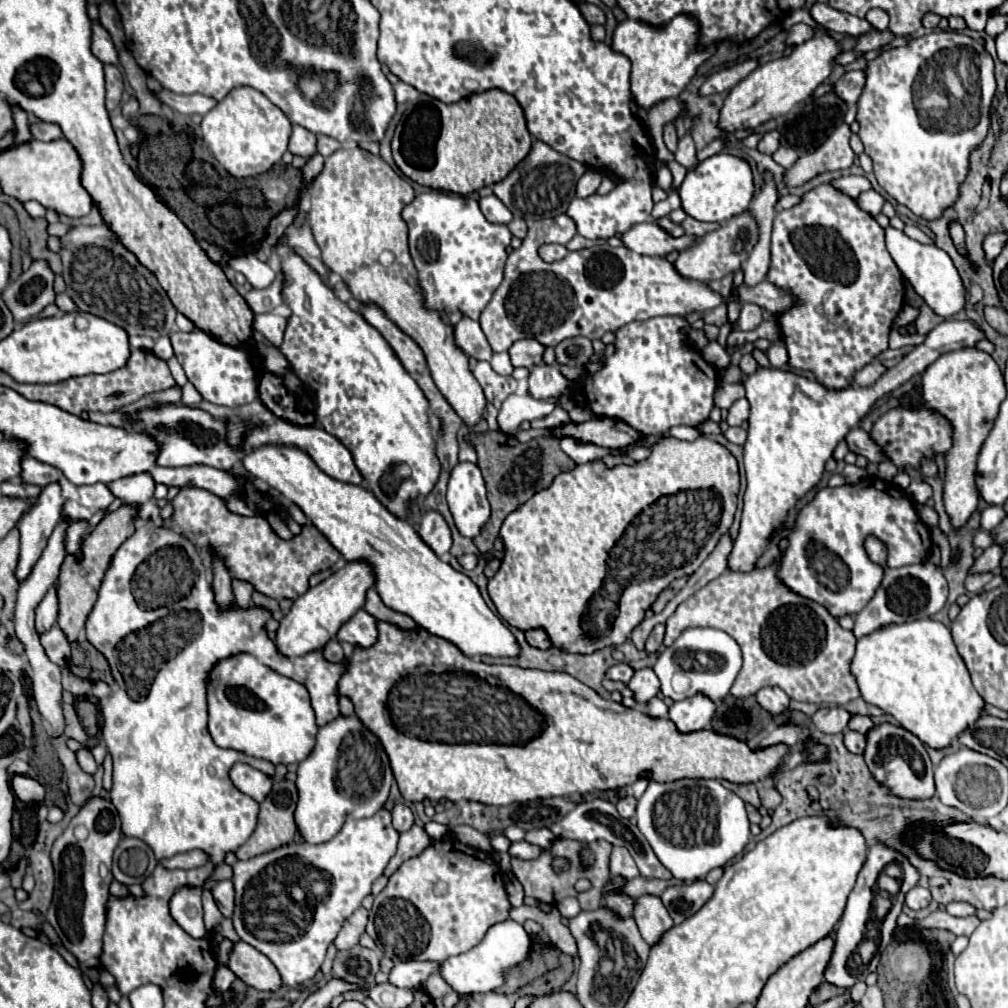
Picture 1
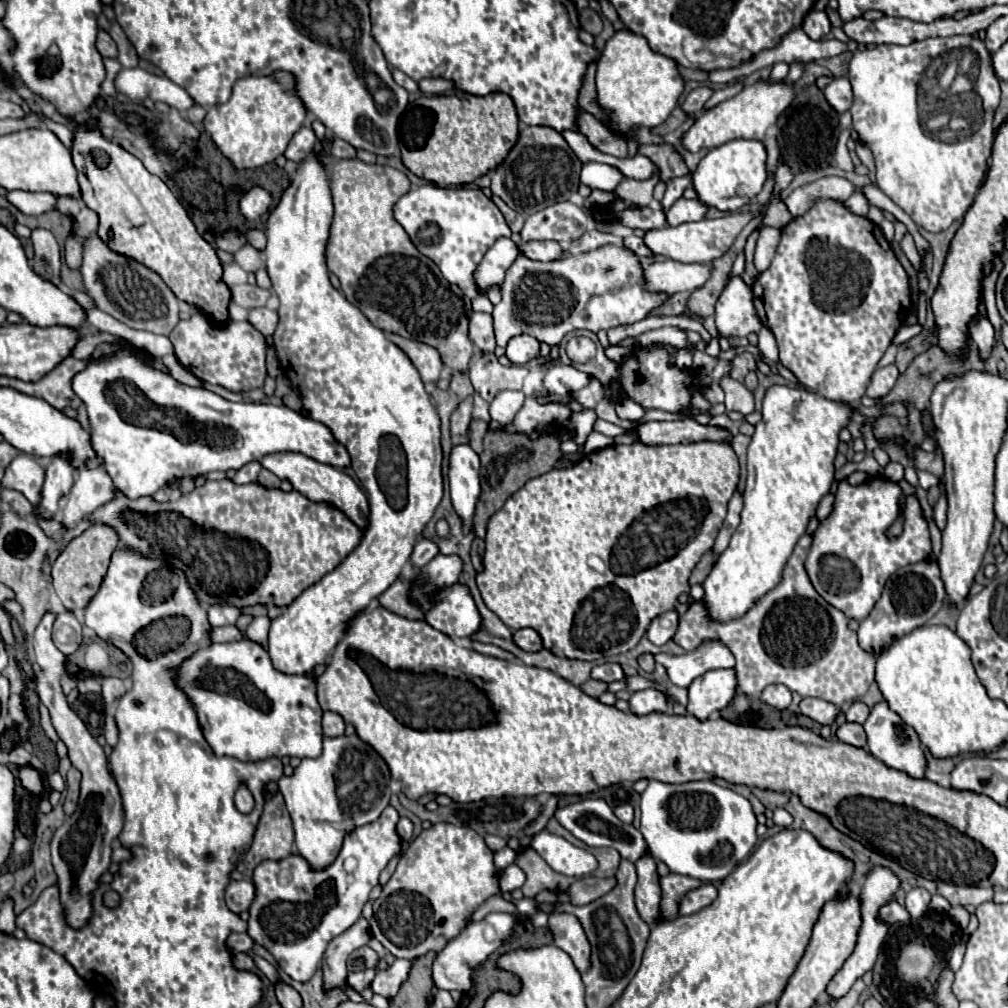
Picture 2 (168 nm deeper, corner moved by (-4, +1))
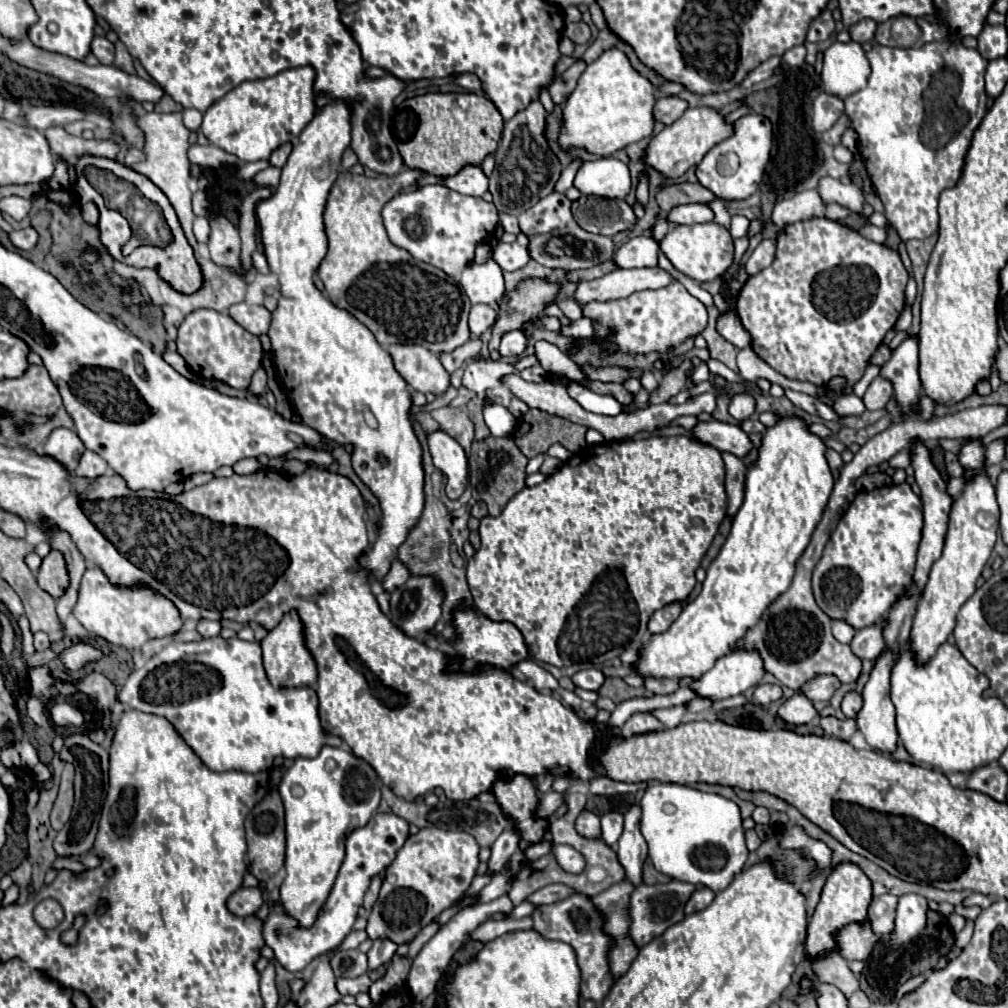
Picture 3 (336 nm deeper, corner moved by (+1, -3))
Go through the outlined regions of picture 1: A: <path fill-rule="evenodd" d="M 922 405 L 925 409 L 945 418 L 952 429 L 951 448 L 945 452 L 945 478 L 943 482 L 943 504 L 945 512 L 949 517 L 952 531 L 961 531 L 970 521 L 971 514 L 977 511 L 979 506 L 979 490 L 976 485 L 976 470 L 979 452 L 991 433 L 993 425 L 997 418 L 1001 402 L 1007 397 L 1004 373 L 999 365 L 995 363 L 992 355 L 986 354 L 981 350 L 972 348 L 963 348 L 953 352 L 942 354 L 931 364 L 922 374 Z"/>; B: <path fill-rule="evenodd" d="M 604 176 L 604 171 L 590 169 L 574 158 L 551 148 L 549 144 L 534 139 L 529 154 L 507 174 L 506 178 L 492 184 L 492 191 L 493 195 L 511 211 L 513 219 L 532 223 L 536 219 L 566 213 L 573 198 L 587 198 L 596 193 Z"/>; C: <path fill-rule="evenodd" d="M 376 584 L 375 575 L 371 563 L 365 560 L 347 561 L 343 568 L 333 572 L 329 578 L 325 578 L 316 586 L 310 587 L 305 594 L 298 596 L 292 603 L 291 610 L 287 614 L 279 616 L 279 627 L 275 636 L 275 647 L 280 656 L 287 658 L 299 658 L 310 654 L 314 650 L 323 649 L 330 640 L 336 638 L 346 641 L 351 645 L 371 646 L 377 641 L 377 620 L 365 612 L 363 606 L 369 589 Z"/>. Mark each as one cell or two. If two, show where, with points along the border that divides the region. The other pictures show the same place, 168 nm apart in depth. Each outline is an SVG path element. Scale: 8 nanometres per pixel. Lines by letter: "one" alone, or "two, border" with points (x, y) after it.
A: one
B: two, border (589, 168), (576, 181), (576, 196)
C: two, border (362, 609), (359, 609), (338, 630), (336, 637)

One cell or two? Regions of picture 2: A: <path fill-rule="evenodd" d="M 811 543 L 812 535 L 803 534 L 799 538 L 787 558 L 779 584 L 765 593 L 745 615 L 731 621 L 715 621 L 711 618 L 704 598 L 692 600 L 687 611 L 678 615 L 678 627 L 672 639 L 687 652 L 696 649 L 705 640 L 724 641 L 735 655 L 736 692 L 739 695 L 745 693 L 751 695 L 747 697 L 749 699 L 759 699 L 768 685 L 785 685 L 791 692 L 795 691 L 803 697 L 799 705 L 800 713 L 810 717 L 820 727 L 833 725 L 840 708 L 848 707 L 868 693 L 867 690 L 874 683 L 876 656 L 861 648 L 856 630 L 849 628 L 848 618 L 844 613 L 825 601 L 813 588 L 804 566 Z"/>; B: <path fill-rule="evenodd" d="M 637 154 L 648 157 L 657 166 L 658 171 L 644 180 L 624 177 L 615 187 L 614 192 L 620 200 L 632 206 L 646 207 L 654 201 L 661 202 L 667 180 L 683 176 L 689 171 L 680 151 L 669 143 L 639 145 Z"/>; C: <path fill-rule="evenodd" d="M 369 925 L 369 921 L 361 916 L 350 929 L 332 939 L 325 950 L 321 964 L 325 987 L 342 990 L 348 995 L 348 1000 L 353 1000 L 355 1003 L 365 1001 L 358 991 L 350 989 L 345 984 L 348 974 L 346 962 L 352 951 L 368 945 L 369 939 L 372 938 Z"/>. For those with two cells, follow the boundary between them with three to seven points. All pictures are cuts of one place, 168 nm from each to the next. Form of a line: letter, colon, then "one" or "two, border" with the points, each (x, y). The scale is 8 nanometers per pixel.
A: two, border (803, 698), (806, 696), (823, 698), (841, 707)
B: two, border (658, 171), (659, 180), (652, 192), (654, 200)
C: one

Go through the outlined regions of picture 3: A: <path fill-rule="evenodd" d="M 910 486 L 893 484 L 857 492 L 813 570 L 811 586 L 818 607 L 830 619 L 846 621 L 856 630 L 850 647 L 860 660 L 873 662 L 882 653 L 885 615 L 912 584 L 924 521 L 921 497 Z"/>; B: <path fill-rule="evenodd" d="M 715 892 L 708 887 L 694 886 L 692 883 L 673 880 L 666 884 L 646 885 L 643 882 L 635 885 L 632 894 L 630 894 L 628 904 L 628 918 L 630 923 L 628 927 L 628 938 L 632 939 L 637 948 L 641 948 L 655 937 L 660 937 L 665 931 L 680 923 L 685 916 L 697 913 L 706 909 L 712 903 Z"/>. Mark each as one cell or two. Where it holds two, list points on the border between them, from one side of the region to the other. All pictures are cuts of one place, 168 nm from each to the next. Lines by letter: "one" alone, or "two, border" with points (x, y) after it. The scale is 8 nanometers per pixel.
A: two, border (884, 620), (881, 619), (877, 623), (863, 626), (856, 630)
B: two, border (697, 886), (685, 902), (685, 915)

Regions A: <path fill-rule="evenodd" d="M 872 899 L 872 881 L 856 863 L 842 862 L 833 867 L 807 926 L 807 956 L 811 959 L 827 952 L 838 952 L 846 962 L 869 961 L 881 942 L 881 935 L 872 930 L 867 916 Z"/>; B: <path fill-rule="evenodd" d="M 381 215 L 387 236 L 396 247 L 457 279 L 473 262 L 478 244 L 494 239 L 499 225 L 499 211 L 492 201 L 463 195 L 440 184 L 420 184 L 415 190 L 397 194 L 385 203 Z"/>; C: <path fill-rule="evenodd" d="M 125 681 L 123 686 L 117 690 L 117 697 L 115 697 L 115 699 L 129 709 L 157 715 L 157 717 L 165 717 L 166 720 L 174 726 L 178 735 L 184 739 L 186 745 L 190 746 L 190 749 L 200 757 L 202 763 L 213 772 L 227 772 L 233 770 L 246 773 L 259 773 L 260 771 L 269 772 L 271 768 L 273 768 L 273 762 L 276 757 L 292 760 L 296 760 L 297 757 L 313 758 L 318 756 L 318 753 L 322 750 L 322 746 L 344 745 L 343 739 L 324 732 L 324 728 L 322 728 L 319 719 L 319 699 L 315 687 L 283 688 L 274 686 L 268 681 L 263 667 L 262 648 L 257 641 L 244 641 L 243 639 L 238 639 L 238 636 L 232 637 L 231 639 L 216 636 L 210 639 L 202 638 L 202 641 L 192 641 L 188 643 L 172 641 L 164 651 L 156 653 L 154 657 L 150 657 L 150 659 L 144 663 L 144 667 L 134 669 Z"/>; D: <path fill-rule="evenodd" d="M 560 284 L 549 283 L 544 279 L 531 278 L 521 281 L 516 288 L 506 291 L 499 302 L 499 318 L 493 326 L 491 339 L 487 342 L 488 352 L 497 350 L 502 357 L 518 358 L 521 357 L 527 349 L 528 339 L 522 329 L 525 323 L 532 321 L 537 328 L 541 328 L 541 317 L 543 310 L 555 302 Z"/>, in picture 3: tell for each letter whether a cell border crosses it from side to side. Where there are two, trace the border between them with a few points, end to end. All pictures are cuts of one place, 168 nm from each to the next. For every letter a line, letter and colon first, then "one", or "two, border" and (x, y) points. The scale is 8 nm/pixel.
A: two, border (867, 918), (860, 922), (853, 921), (844, 924), (833, 935), (837, 951)
B: one
C: one
D: two, border (522, 330), (516, 328), (507, 331), (500, 338), (498, 349)

